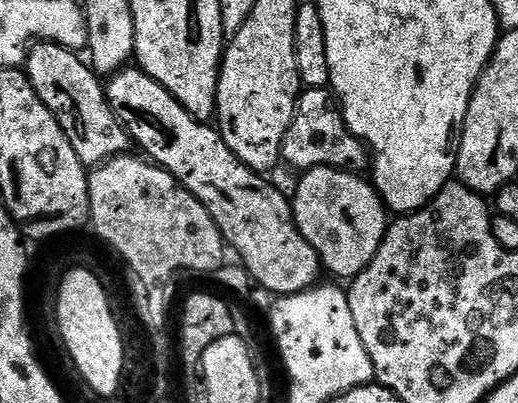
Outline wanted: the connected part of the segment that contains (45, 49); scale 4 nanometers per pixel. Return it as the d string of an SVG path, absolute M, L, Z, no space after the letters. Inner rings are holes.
M36 42L28 50L26 71L38 98L46 102L46 110L56 116L58 126L62 126L66 138L70 138L74 154L78 154L84 167L91 170L116 156L125 155L133 147L133 143L127 130L110 110L101 77L76 56L79 55L71 48Z

